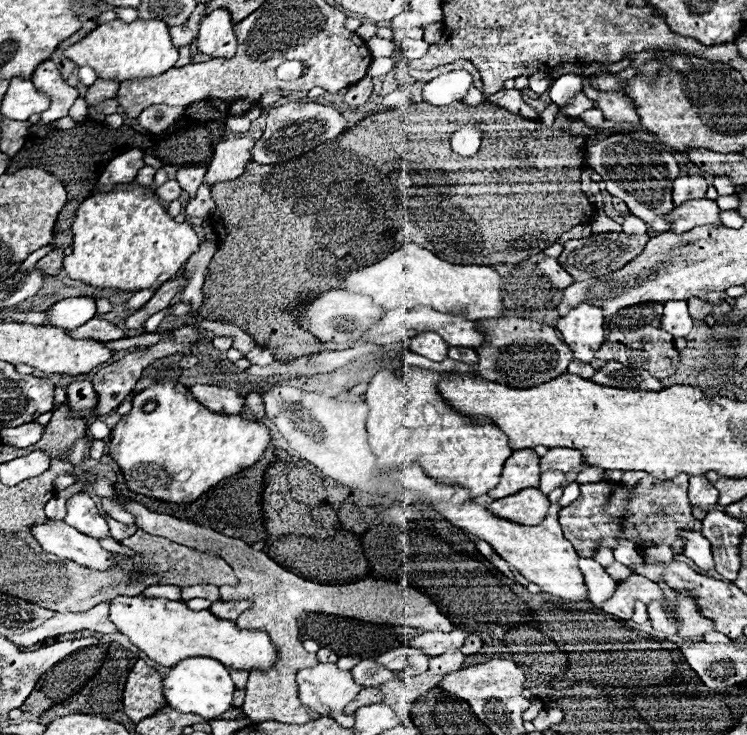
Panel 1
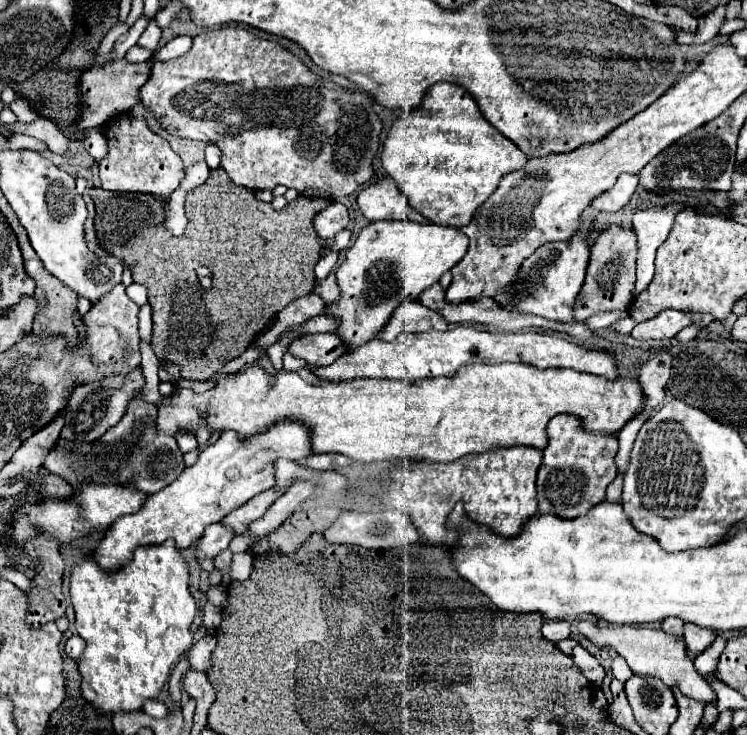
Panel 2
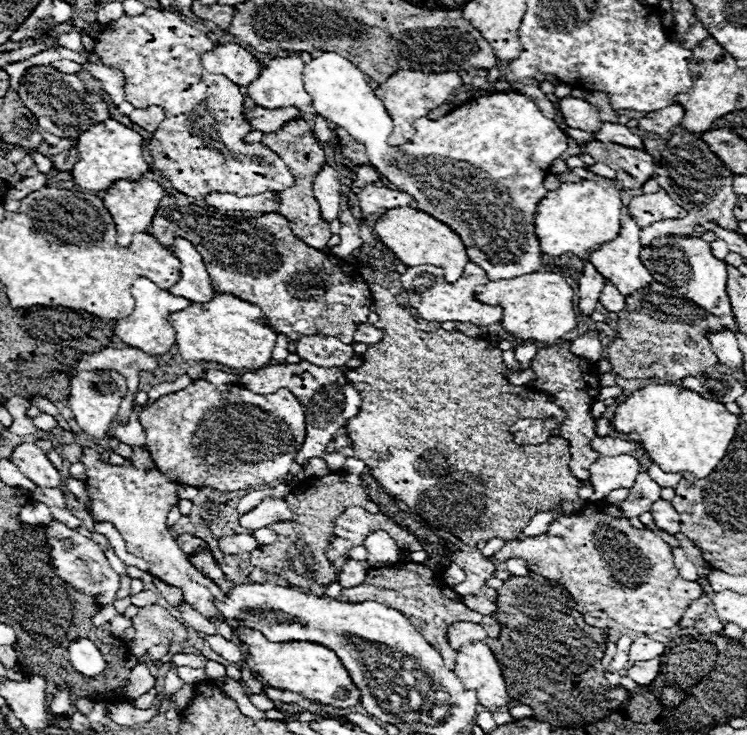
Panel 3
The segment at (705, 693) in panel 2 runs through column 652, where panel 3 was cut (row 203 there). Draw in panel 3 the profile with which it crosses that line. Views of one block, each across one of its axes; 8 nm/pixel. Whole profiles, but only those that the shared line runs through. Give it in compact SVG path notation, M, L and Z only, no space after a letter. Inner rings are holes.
M664 190L654 192L654 194L634 196L628 204L628 212L640 228L646 228L646 226L650 226L654 222L660 222L660 220L684 218L688 214Z

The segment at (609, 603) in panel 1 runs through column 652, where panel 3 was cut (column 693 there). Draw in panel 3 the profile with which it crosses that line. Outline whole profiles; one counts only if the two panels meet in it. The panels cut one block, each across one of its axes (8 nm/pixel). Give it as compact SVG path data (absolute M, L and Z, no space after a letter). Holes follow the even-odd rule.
M594 502L588 506L580 514L556 518L542 536L514 540L512 550L496 552L494 560L524 558L530 572L562 584L582 614L606 612L628 630L644 634L678 624L684 610L702 594L702 588L680 578L672 564L672 548L652 530L638 530L624 516L608 516Z

